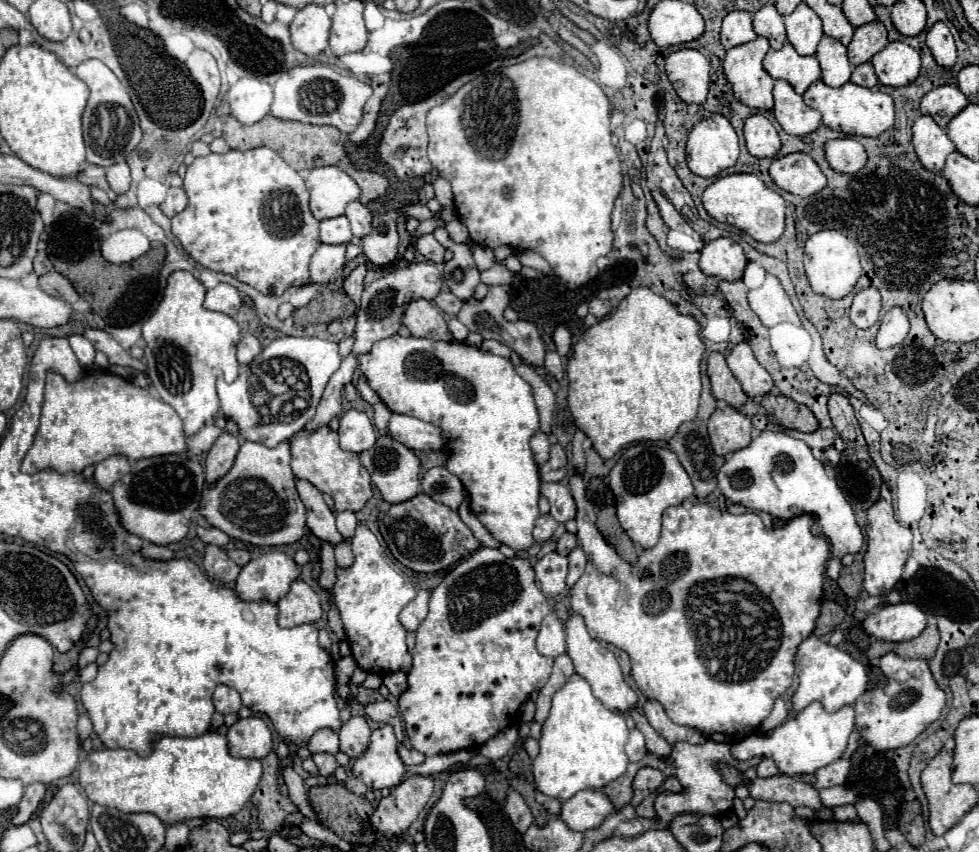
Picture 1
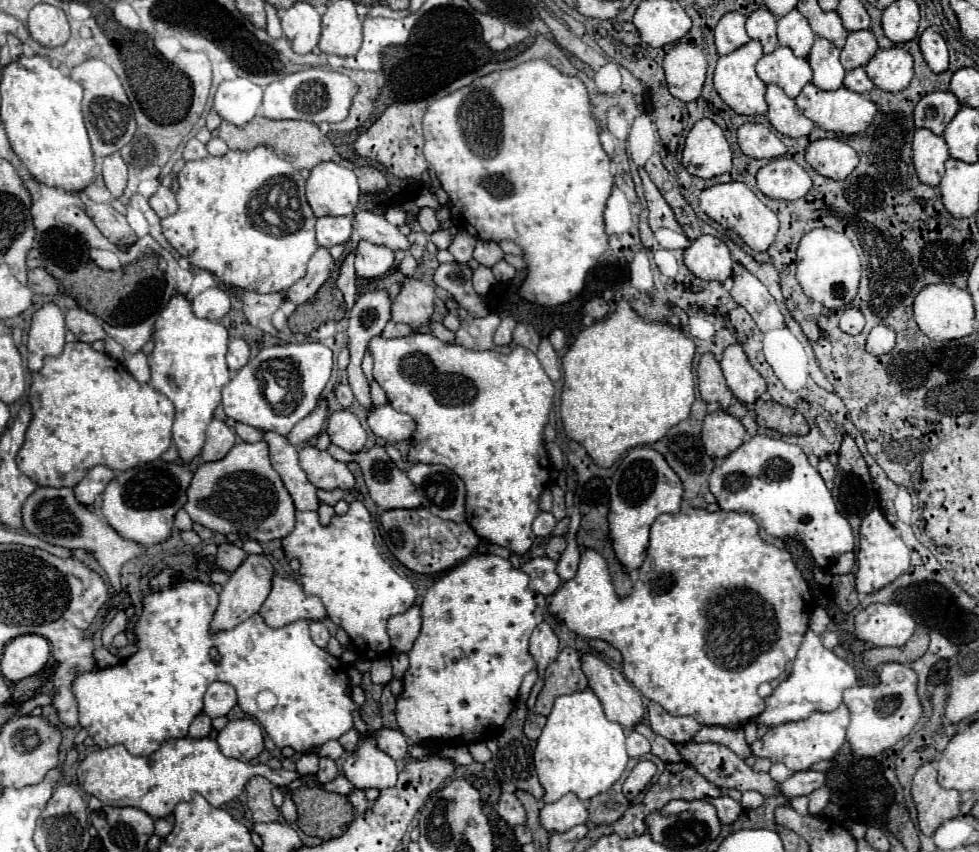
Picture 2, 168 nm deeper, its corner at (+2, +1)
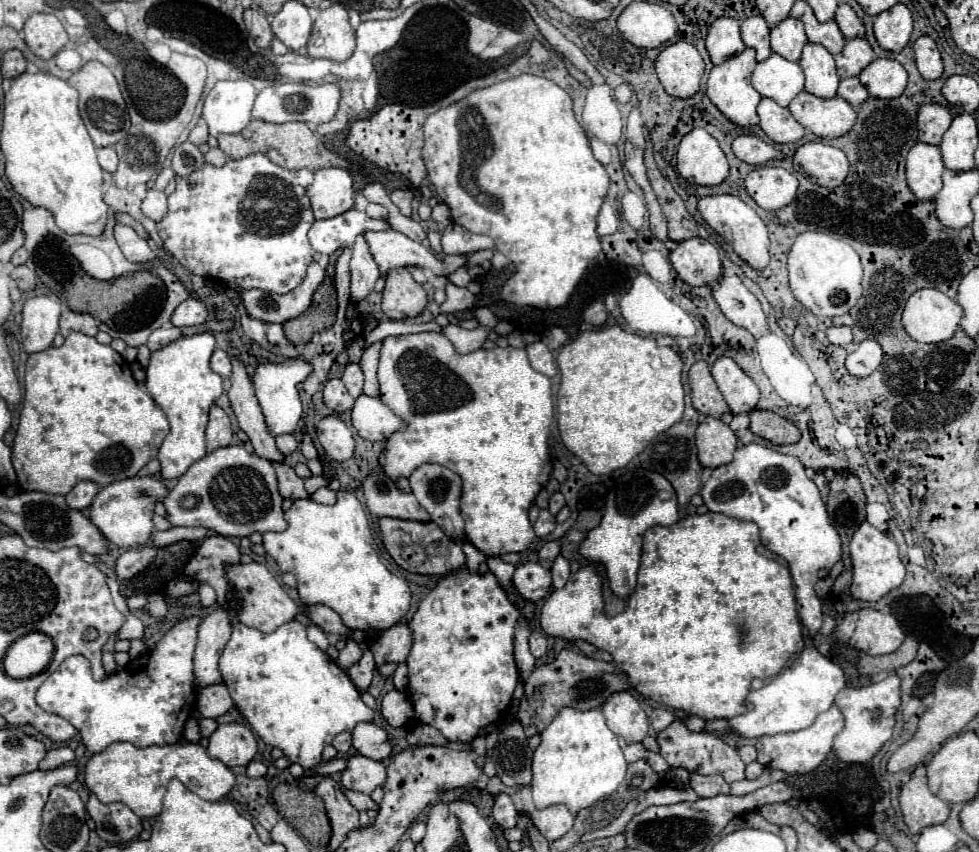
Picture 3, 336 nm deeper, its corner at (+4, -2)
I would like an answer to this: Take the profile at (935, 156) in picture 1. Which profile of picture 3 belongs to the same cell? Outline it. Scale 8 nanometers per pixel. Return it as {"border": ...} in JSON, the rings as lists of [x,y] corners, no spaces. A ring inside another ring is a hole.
{"border":[[[916,143],[906,157],[908,187],[918,199],[934,199],[942,189],[944,161],[938,145]]]}

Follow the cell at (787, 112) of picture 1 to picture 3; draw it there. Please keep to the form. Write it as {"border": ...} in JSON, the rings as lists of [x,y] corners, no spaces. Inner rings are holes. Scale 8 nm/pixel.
{"border":[[[764,97],[758,105],[760,127],[774,143],[796,143],[806,135],[806,129],[792,117],[786,107],[780,107],[774,99]]]}

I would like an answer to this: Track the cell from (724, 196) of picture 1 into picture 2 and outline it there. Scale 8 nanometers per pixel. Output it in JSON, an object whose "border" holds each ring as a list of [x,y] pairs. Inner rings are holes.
{"border":[[[742,182],[718,184],[718,186],[702,190],[702,194],[700,194],[700,210],[706,212],[708,218],[718,222],[720,226],[736,232],[756,252],[768,250],[770,244],[776,238],[776,232],[778,232],[778,218],[774,216],[774,212],[768,210],[756,198],[756,194],[746,184],[742,184]]]}

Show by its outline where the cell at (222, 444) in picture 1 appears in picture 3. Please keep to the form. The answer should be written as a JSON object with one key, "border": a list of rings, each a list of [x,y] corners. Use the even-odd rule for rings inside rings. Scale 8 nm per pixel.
{"border":[[[212,405],[210,409],[210,421],[208,421],[208,427],[206,427],[206,447],[208,447],[208,453],[220,449],[220,447],[228,447],[232,443],[232,427],[230,427],[230,419],[228,415]]]}

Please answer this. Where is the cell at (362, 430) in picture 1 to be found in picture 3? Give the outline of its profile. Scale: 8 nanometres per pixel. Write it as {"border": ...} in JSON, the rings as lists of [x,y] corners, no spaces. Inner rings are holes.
{"border":[[[336,415],[324,417],[318,423],[316,437],[318,437],[322,449],[326,451],[328,459],[346,461],[354,455],[354,435],[348,429],[348,425]]]}

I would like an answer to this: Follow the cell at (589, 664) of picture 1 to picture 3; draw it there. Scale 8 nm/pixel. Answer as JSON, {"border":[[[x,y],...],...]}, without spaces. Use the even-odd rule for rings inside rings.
{"border":[[[616,691],[612,693],[602,707],[606,715],[606,725],[616,733],[622,735],[628,743],[642,741],[648,733],[648,717],[630,691]]]}

